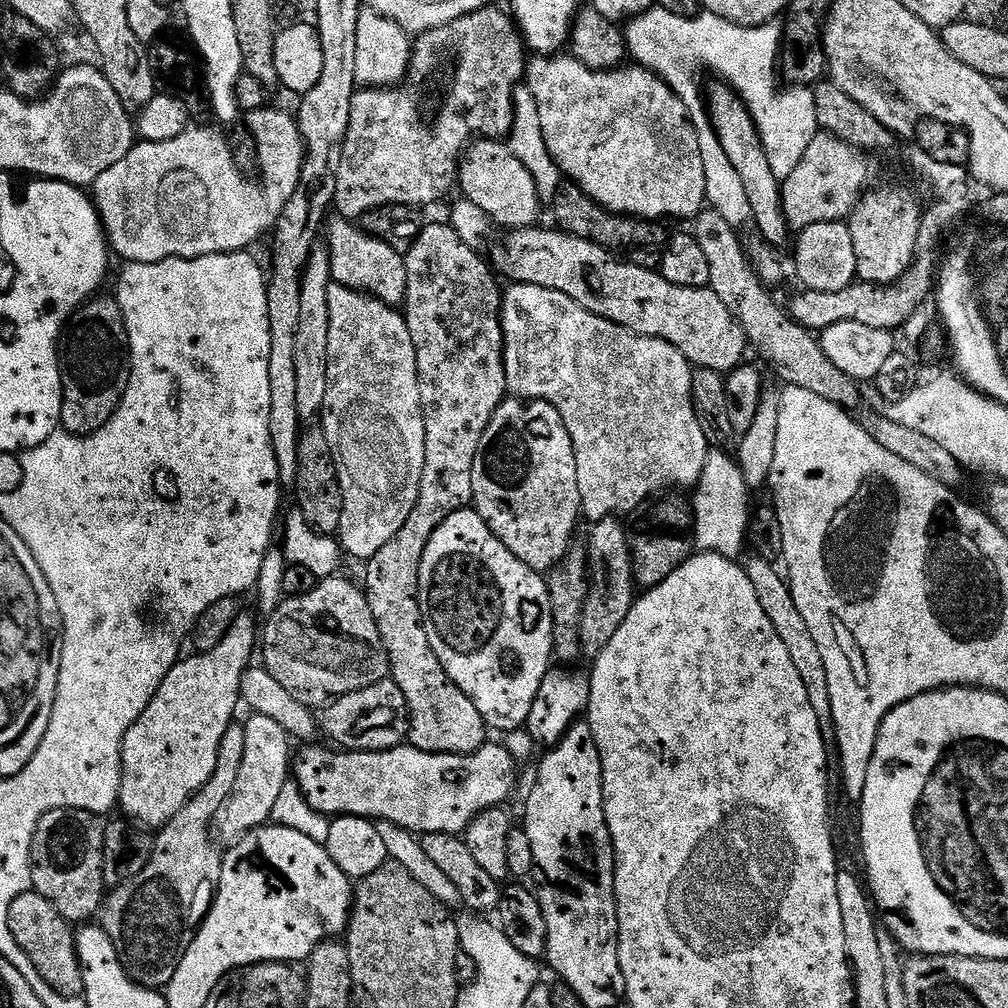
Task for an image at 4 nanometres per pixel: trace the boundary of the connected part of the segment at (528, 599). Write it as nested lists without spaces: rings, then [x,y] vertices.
[[[466,507],[450,514],[434,530],[422,554],[418,586],[426,638],[430,638],[430,646],[454,686],[478,706],[478,714],[489,729],[497,728],[501,734],[523,729],[530,718],[530,706],[534,706],[534,694],[538,694],[538,686],[542,686],[542,678],[546,678],[554,660],[547,579],[523,564],[493,534],[488,521]]]

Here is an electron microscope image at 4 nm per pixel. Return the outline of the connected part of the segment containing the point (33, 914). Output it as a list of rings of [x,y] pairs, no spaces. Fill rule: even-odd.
[[[34,890],[24,892],[10,906],[10,934],[14,934],[14,942],[22,946],[26,958],[34,962],[38,974],[46,978],[46,982],[60,996],[76,998],[83,993],[84,979],[80,969],[80,959],[76,953],[76,937],[73,925],[42,894]]]

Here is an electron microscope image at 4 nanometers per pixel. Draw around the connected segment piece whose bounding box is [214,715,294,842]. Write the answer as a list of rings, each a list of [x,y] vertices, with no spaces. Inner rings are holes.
[[[253,715],[251,719],[249,724],[243,725],[246,754],[242,754],[242,766],[231,781],[228,801],[223,801],[214,821],[215,835],[227,842],[241,840],[245,833],[271,821],[278,794],[282,794],[282,790],[290,783],[290,757],[294,748],[288,745],[290,737],[287,730],[269,716]]]

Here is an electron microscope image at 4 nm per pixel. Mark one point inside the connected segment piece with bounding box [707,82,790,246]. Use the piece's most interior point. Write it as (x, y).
(736, 131)

